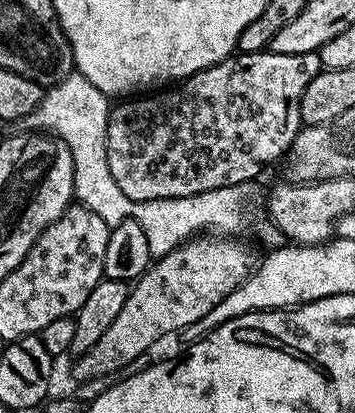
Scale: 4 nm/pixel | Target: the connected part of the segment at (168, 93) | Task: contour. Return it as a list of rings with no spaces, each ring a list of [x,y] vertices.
[[[238,52],[196,72],[181,84],[119,101],[110,111],[106,133],[112,180],[116,180],[116,184],[120,184],[120,192],[134,202],[196,196],[200,192],[212,192],[212,188],[228,188],[241,182],[255,181],[265,166],[272,165],[293,146],[298,131],[303,129],[300,96],[304,96],[304,88],[308,88],[309,82],[322,70],[320,56],[316,52]]]

